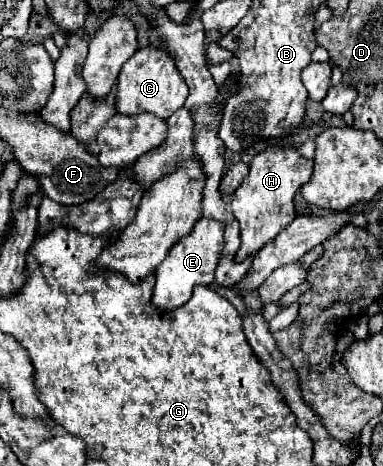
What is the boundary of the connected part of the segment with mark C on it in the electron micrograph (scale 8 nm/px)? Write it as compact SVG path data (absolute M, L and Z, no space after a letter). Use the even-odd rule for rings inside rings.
M139 48L131 60L123 66L119 80L117 80L117 112L125 116L137 116L137 114L155 114L159 118L169 118L173 112L177 112L185 98L189 94L189 88L185 80L179 76L179 70L175 68L173 58L169 58L165 52L159 52L155 48Z

